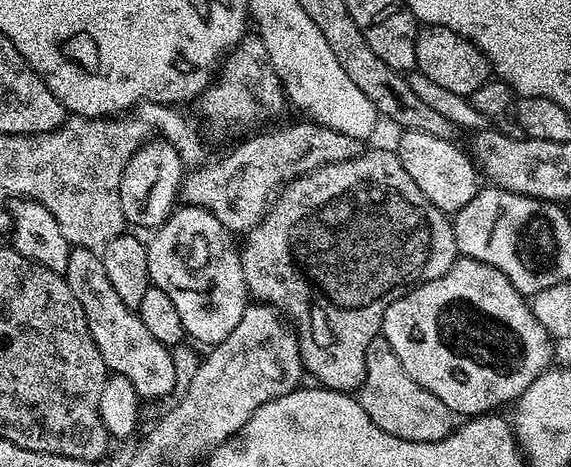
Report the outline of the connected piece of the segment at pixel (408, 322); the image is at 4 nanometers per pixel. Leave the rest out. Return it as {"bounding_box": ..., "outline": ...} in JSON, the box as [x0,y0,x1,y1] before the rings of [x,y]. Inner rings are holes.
{"bounding_box":[380,257,554,416],"outline":[[[457,257],[456,263],[445,274],[429,282],[421,282],[413,290],[408,291],[398,300],[394,300],[394,304],[390,304],[390,308],[386,308],[380,329],[382,337],[390,344],[394,356],[398,356],[398,364],[402,364],[402,368],[406,368],[406,376],[410,376],[410,380],[422,384],[422,388],[434,392],[434,396],[438,396],[438,400],[442,400],[442,404],[446,404],[446,408],[450,408],[453,415],[456,416],[479,416],[495,411],[500,408],[496,406],[502,405],[503,402],[515,403],[520,394],[526,392],[526,388],[530,388],[530,384],[534,384],[536,377],[553,365],[554,339],[551,334],[546,332],[546,328],[542,328],[542,324],[538,324],[538,316],[534,316],[529,299],[520,294],[518,288],[514,288],[514,284],[510,284],[510,280],[506,280],[506,276],[502,272],[498,272],[498,268],[492,268],[490,264],[482,264],[473,258]]]}

